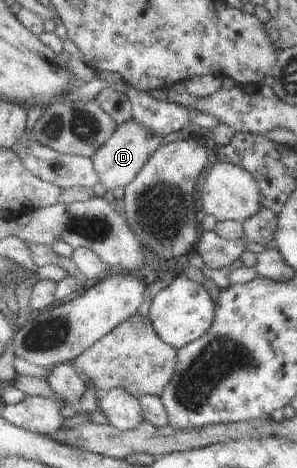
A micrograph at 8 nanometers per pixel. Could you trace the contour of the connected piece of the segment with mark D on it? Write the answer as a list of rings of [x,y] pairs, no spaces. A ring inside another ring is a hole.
[[[135,121],[121,125],[116,133],[91,158],[95,172],[102,186],[109,192],[117,187],[127,187],[148,164],[149,159],[160,149],[161,138],[154,137],[142,129]]]

